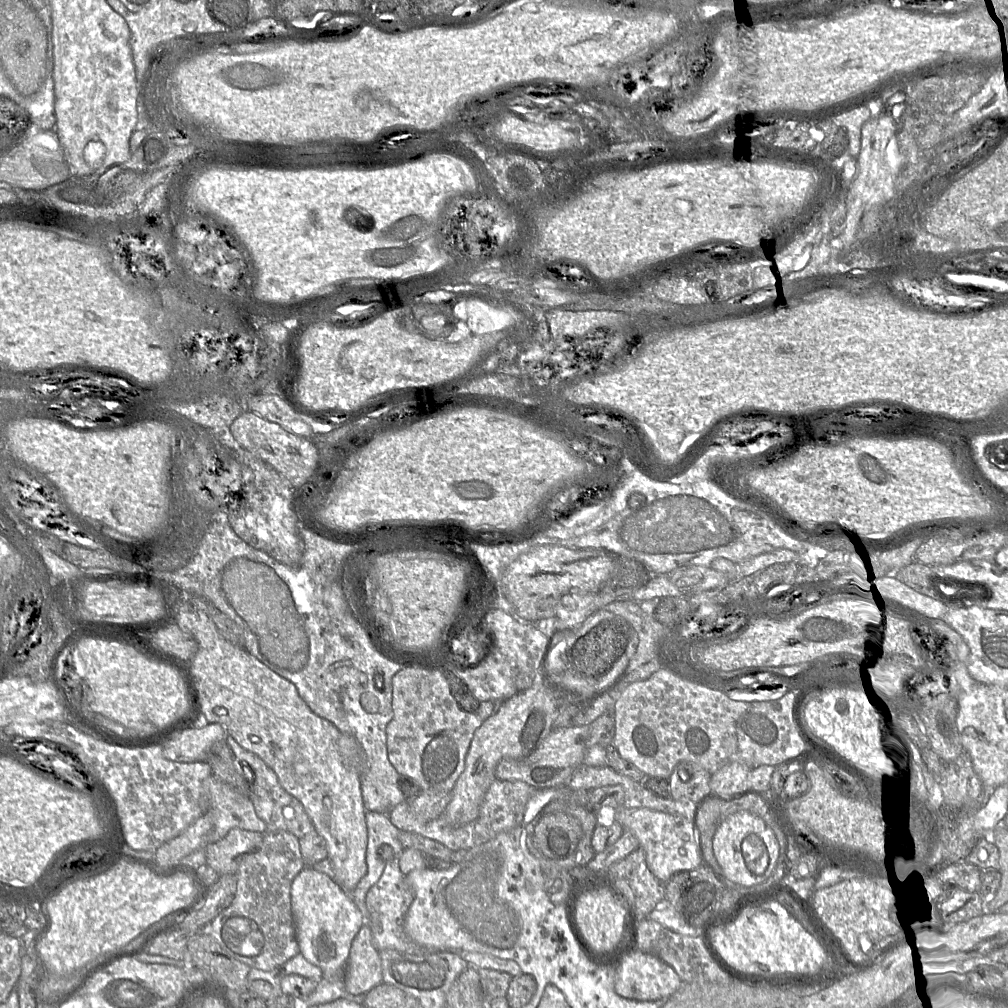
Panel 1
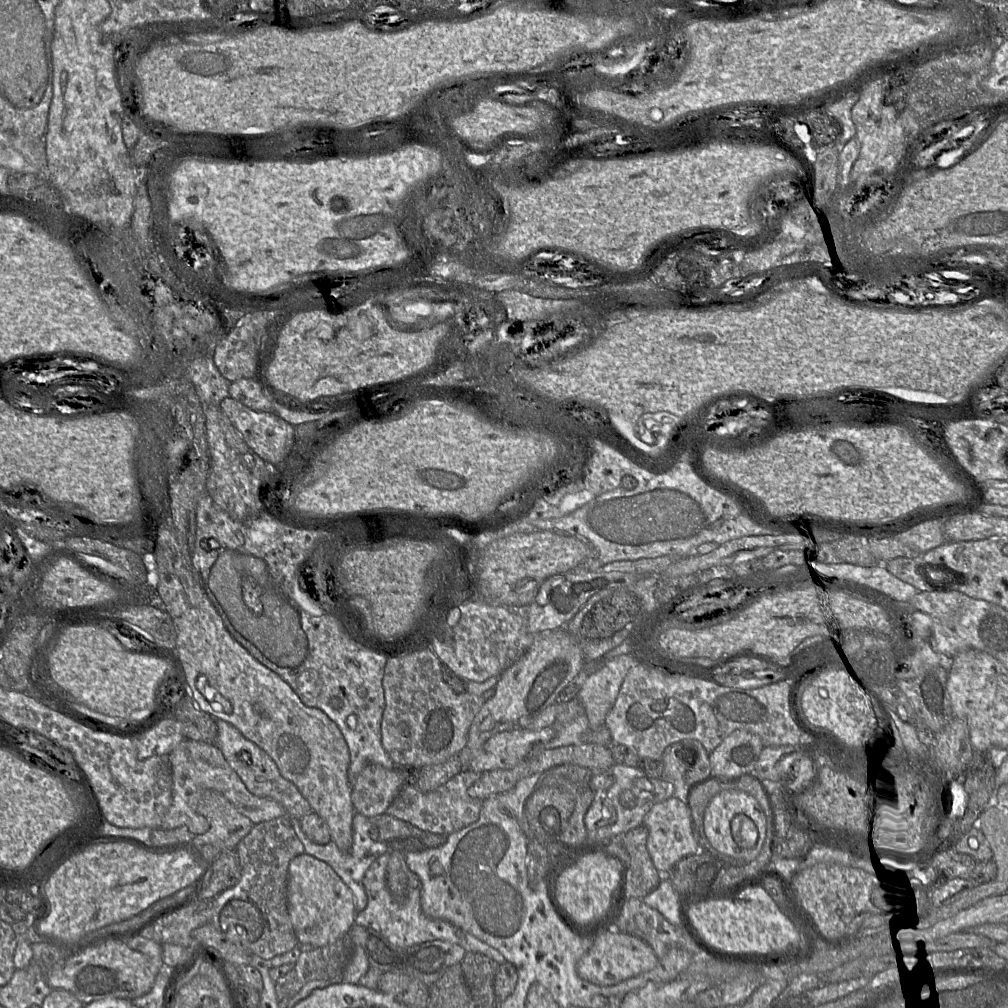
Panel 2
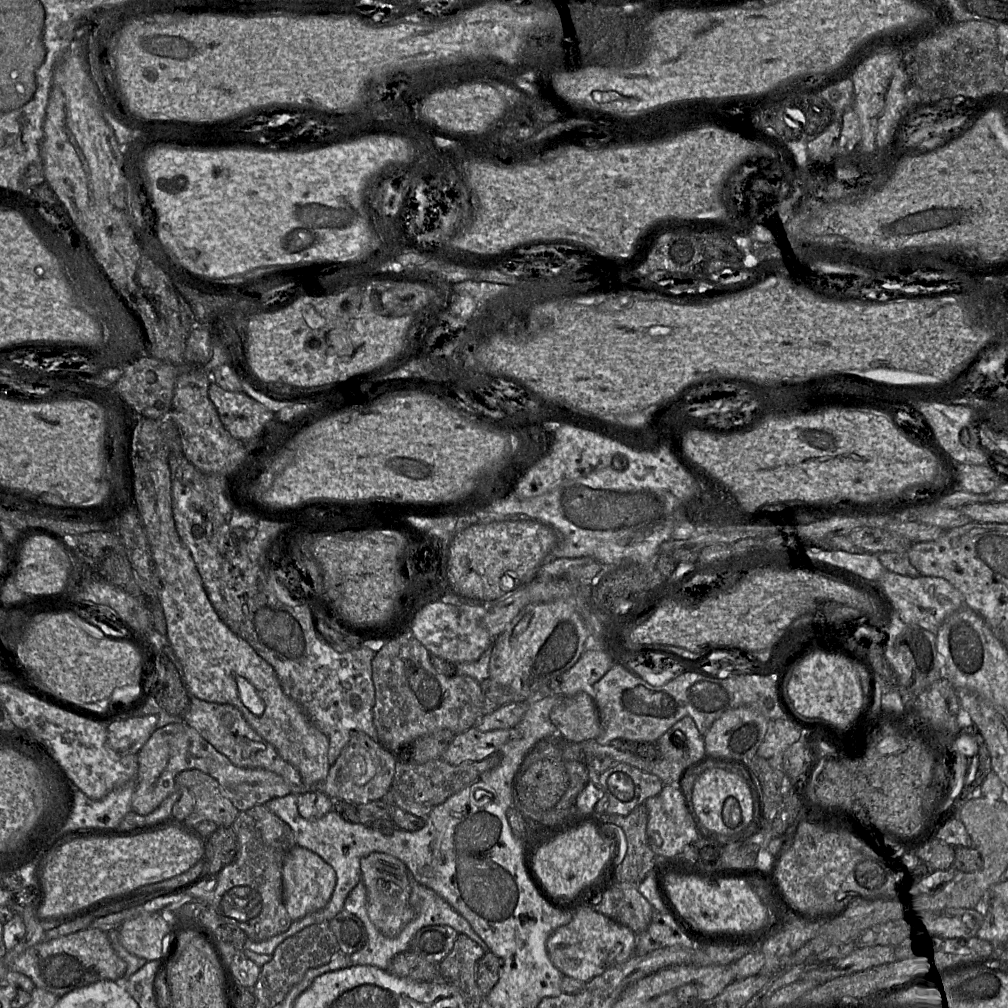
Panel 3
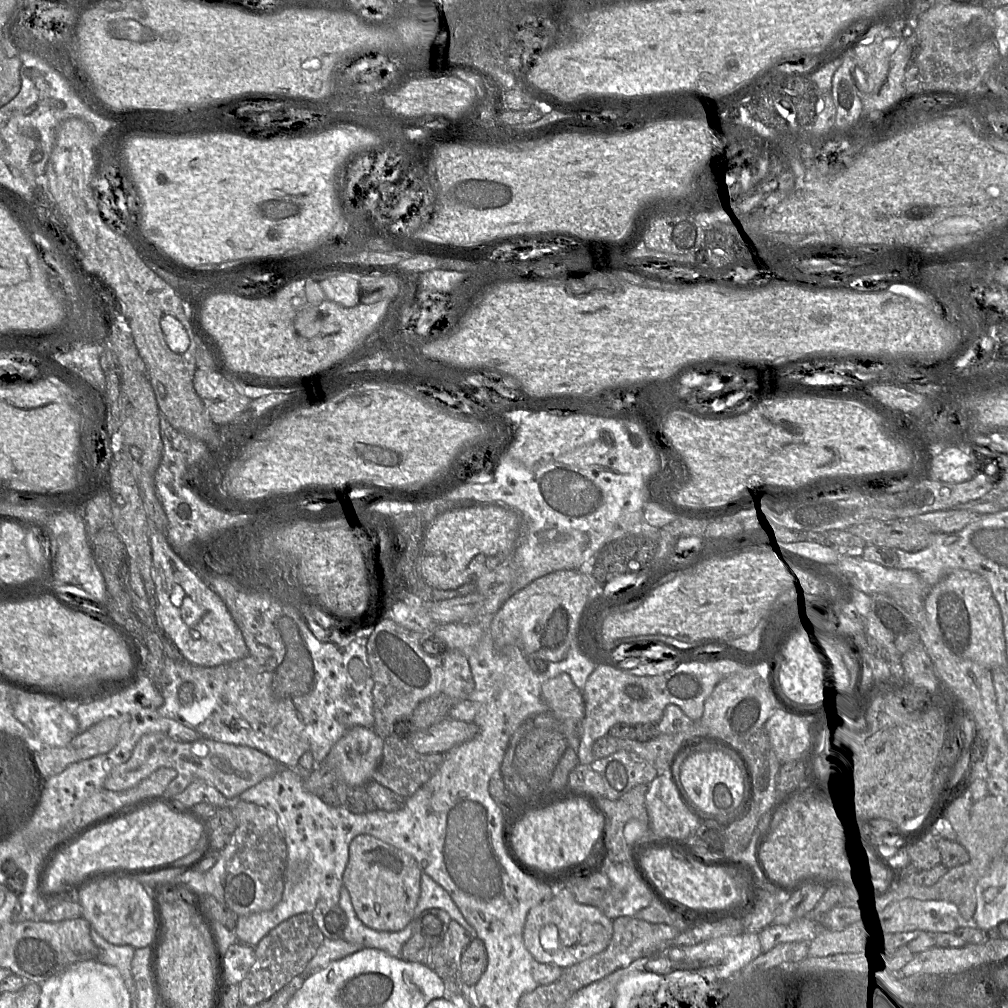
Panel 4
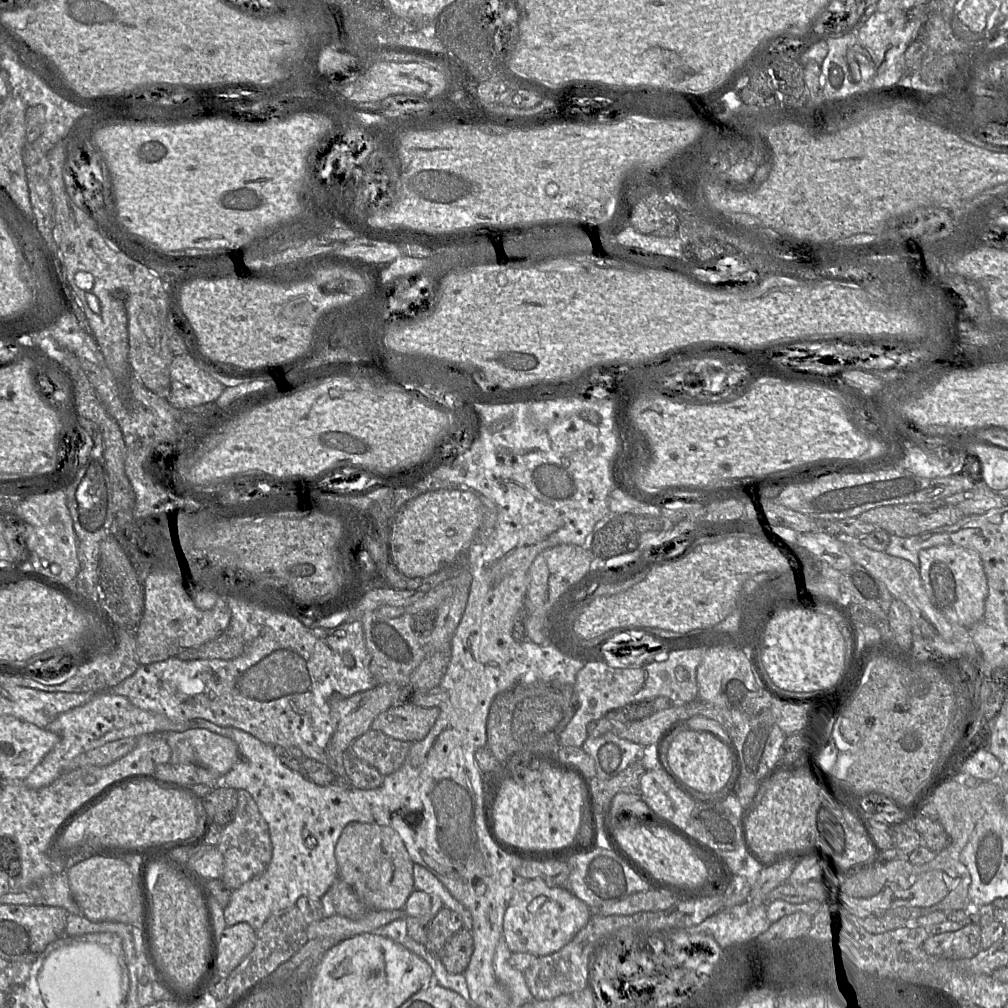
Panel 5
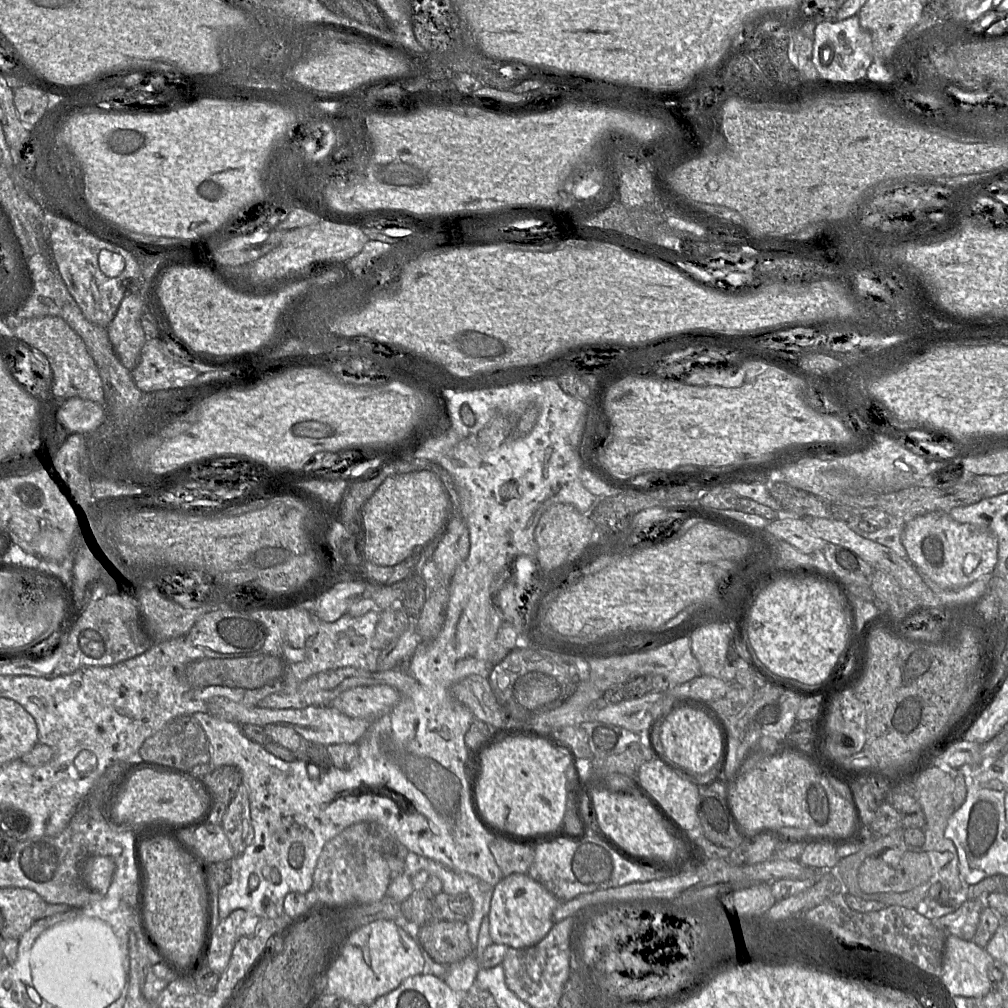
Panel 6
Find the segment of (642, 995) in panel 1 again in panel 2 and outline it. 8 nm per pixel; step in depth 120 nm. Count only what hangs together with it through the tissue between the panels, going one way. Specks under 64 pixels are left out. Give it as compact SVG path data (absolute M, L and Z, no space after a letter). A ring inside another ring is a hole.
M614 928L600 933L591 942L588 952L578 961L576 970L582 979L607 987L651 972L657 964L658 958L646 942Z

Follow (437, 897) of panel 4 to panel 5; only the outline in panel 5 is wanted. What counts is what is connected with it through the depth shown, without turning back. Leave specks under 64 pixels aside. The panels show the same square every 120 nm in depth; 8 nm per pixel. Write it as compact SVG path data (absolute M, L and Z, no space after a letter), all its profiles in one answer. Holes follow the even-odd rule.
M414 863L413 876L414 887L416 890L437 895L443 902L444 906L461 916L464 928L472 933L472 917L469 910L453 897L444 884L433 873L418 863Z

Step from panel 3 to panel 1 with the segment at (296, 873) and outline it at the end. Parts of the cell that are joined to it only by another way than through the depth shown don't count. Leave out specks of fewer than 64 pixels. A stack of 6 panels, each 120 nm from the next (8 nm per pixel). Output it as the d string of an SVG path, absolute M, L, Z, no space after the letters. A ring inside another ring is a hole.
M305 866L292 882L291 905L300 953L322 971L345 968L353 939L364 924L350 895L330 876Z

